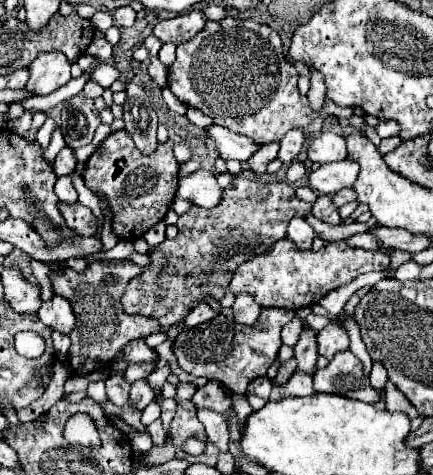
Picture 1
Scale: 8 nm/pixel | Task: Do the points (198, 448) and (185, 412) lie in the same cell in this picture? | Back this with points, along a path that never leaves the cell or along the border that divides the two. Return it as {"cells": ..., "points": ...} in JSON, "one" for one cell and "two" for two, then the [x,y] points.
{"cells":"two","points":[[189,458],[186,452],[184,452],[184,449],[182,448],[183,443],[190,436],[205,439]]}

